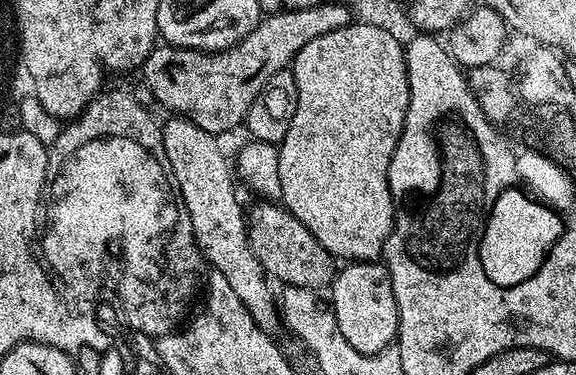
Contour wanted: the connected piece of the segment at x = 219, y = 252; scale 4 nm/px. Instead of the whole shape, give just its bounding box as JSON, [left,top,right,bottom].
[161,117,277,332]

